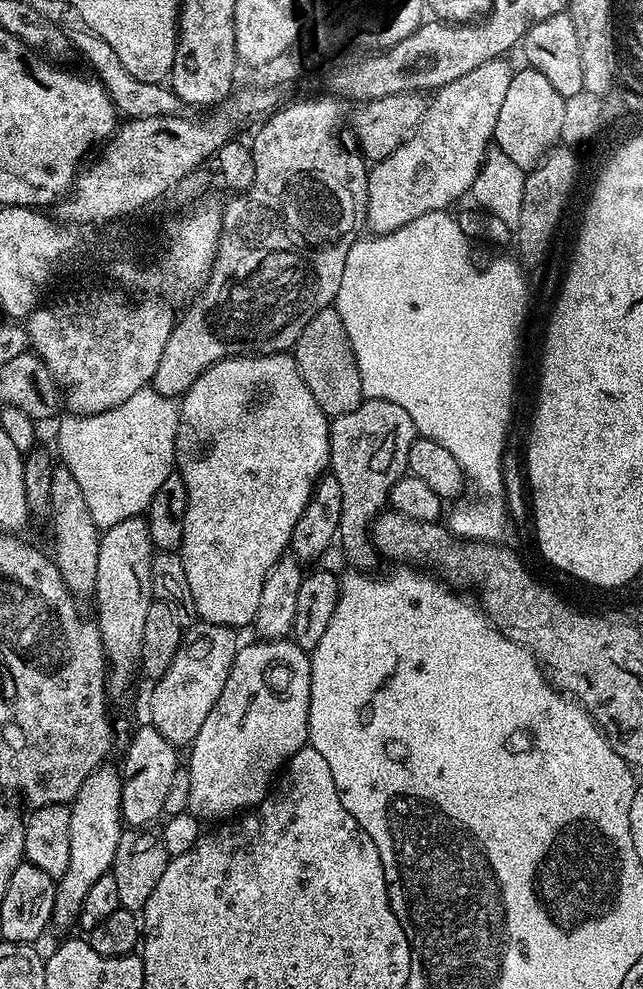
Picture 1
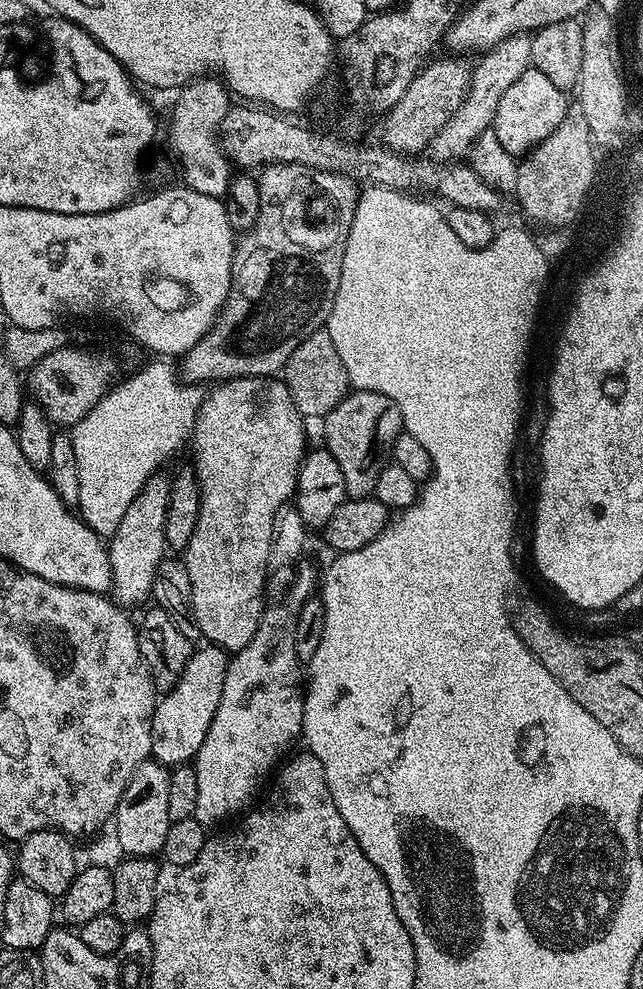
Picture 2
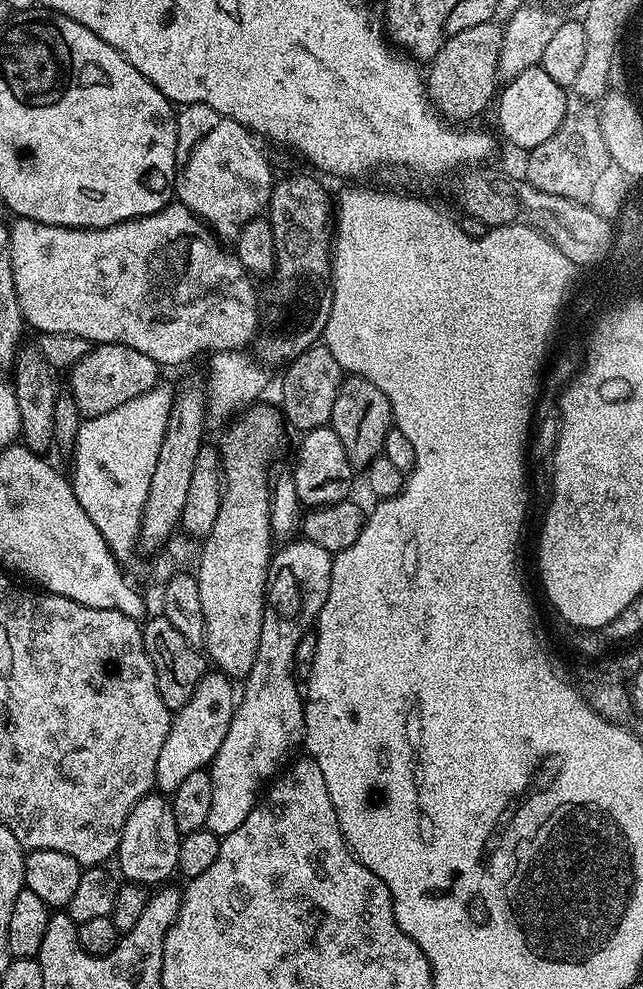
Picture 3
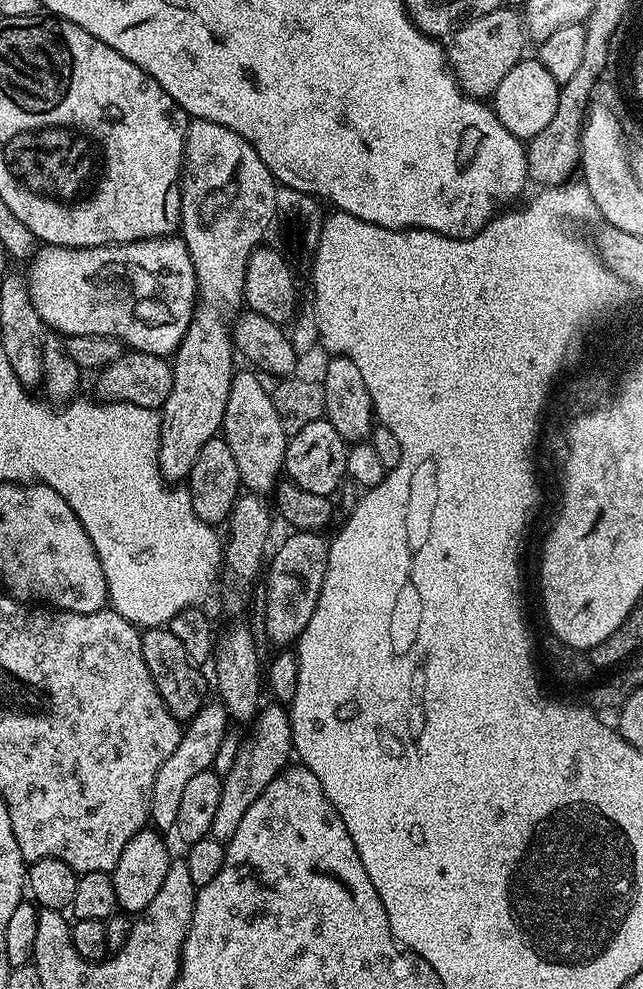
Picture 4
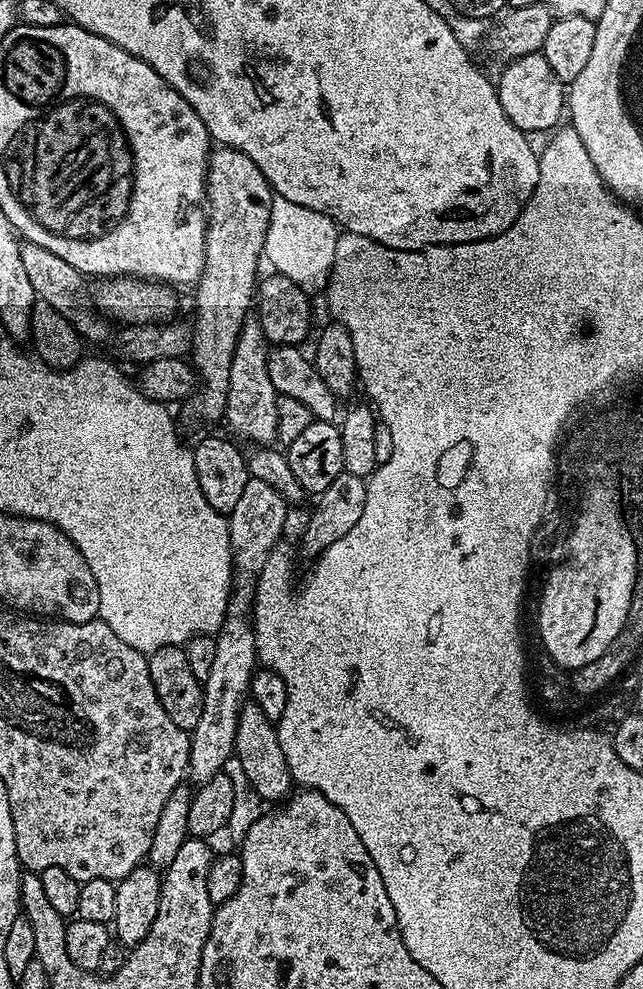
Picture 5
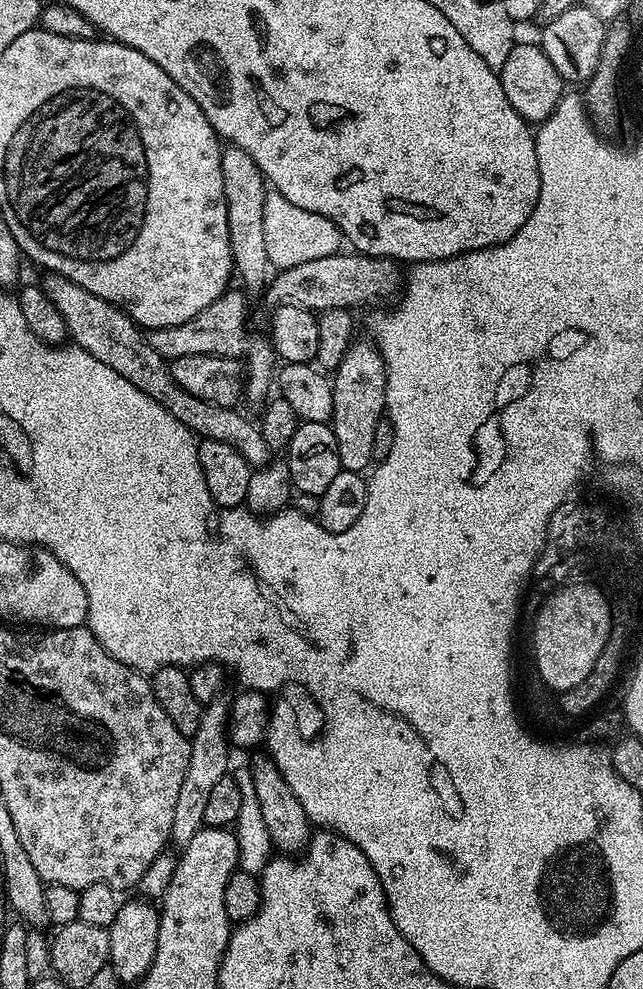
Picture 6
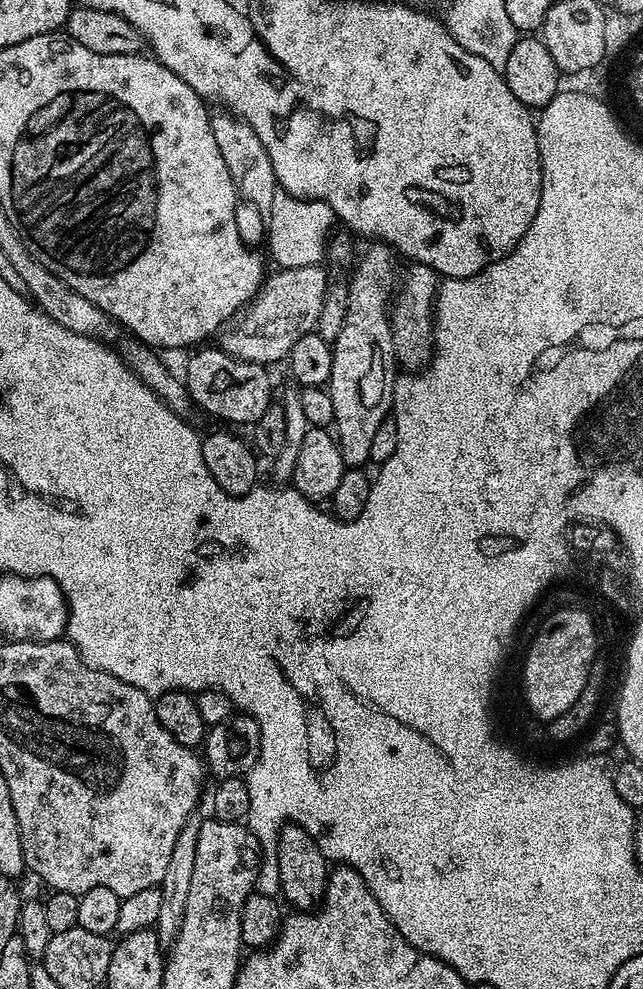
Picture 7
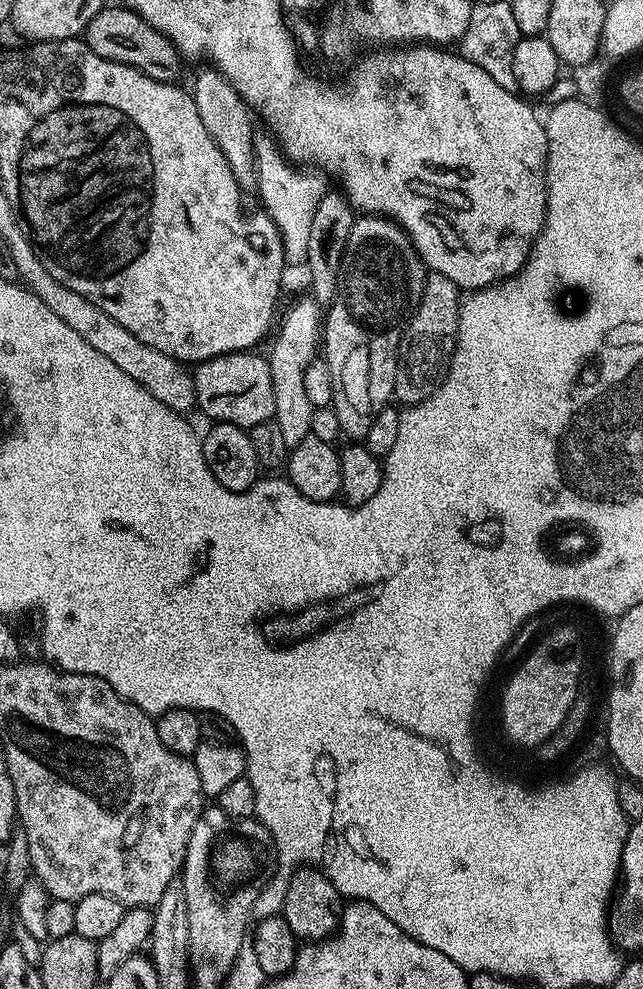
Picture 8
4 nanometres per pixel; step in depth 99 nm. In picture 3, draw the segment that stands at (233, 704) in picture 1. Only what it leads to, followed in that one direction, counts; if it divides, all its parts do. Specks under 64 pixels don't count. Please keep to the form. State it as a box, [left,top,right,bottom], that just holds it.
[204,538,334,838]

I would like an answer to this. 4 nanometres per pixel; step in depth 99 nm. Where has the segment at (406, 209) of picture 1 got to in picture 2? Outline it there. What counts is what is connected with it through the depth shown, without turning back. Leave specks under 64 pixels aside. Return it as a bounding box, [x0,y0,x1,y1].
[430,34,532,162]

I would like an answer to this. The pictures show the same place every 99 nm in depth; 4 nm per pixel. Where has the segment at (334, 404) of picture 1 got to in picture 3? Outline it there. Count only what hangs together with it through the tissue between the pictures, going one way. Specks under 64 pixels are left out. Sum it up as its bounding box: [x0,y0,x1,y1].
[280,346,342,434]

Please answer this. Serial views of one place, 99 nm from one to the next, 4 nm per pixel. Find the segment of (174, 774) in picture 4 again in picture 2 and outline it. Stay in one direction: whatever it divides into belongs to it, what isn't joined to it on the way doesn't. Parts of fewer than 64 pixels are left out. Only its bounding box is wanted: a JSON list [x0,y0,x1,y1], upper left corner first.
[152,643,230,766]

